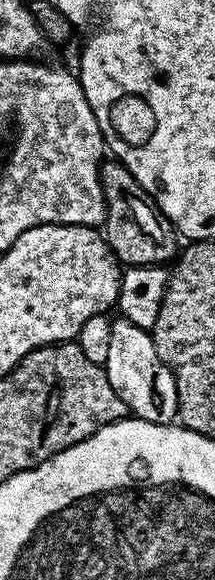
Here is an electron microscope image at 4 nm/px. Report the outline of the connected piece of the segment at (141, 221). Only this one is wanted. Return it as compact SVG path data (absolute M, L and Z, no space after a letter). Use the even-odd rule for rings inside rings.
M115 158L101 163L100 181L106 202L106 214L102 225L102 235L108 242L108 249L124 266L137 264L167 265L178 255L176 240L178 233L172 223L161 214L151 196L130 174L125 164ZM168 260L168 261L167 261Z

